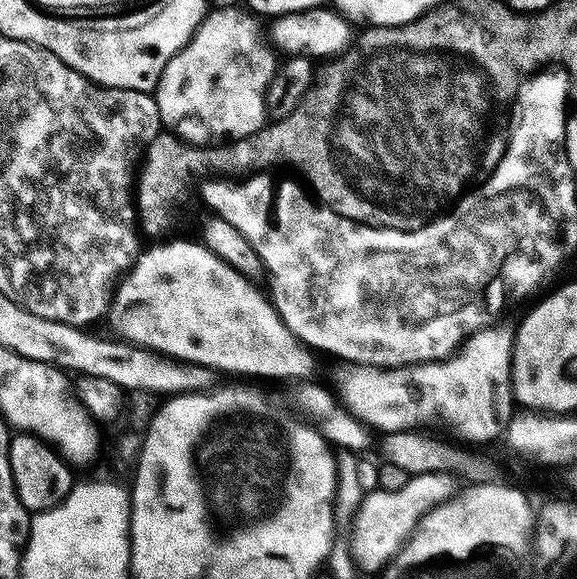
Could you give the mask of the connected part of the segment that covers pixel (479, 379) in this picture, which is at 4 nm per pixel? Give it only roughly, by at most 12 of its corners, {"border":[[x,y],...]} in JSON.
{"border":[[514,332],[435,363],[349,369],[340,402],[383,433],[441,418],[498,438],[515,414]]}

